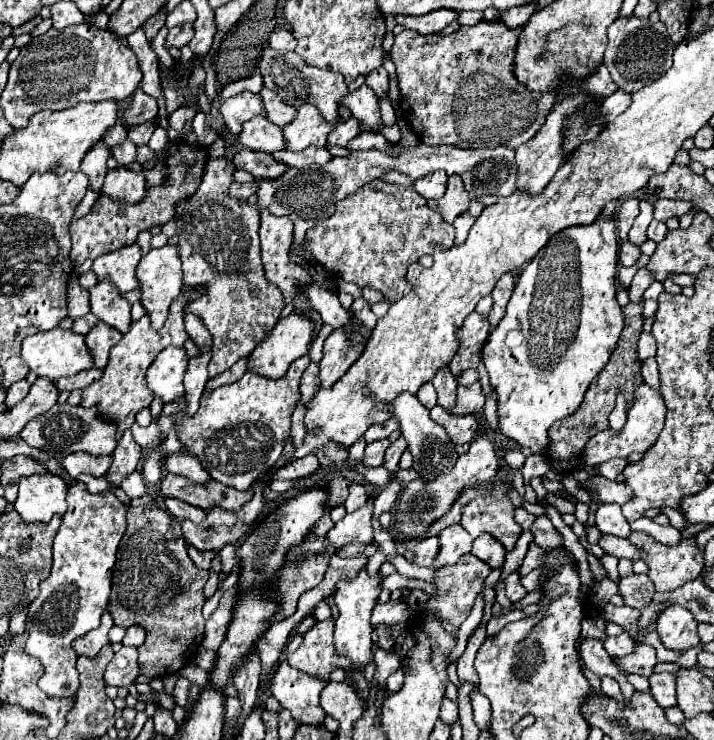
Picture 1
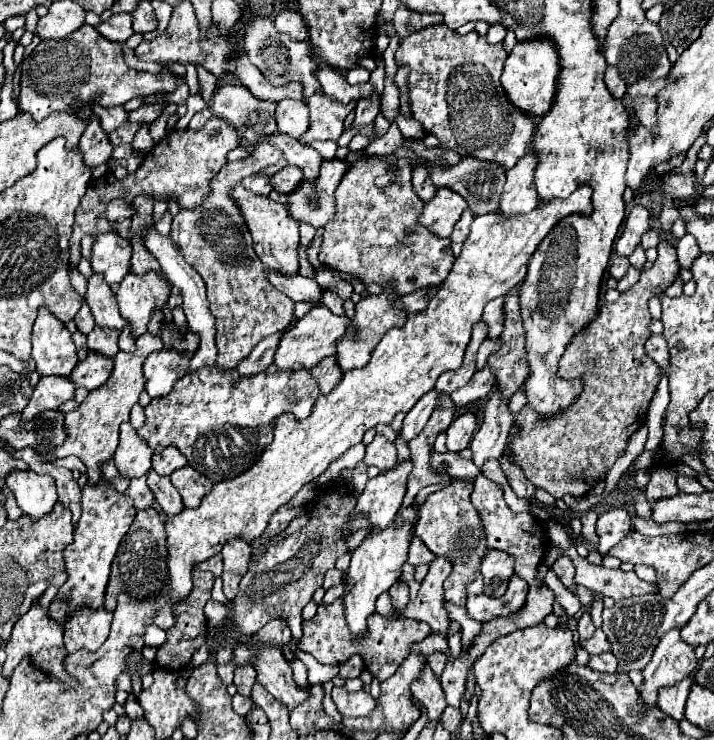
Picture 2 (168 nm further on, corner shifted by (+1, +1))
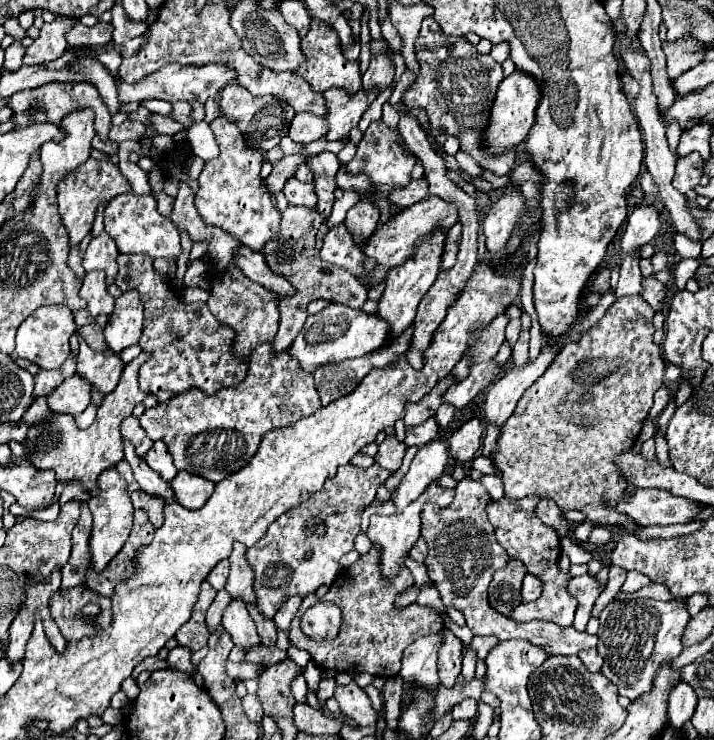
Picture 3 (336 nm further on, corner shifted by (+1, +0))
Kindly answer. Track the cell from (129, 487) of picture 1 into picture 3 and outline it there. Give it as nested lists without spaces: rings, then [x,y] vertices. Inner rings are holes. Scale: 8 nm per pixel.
[[[136,491],[130,495],[132,497],[132,505],[134,507],[140,507],[148,513],[154,529],[158,529],[164,521],[164,515],[162,515],[162,509],[164,509],[164,501],[160,497],[154,497],[150,493],[142,493],[142,491]]]

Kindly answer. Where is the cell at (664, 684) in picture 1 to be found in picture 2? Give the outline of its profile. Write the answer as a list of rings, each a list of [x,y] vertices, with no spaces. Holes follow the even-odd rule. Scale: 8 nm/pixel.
[[[686,678],[670,688],[662,688],[662,692],[658,694],[658,708],[662,712],[666,712],[668,716],[672,716],[674,720],[680,720],[684,716],[684,704],[688,698],[690,684],[692,684],[692,680]]]

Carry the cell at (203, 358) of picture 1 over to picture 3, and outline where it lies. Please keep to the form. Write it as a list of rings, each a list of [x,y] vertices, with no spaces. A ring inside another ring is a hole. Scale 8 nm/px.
[[[130,191],[114,197],[104,209],[104,229],[116,241],[120,253],[146,253],[154,259],[178,259],[180,255],[180,231],[174,229],[172,221],[158,213],[152,195],[136,195]]]

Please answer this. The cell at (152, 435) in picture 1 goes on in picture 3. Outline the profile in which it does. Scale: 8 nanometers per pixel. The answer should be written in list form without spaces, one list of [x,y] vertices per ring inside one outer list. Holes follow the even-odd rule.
[[[262,343],[254,349],[248,375],[240,385],[226,387],[212,397],[190,389],[168,403],[146,409],[140,425],[150,439],[160,439],[168,445],[178,471],[196,473],[218,483],[252,459],[266,431],[282,429],[302,417],[310,417],[320,407],[310,373],[298,369],[298,363],[287,351],[274,351],[272,343]]]

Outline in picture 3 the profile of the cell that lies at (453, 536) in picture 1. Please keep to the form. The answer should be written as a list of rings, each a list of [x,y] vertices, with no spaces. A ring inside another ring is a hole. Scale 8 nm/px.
[[[444,627],[444,631],[446,639],[438,655],[438,675],[440,675],[440,685],[454,687],[462,671],[462,641],[454,637],[454,633],[448,627]]]

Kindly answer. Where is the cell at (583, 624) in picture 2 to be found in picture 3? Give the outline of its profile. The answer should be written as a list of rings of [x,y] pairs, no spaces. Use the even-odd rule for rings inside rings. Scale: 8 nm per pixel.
[[[582,575],[582,577],[574,577],[568,585],[568,591],[572,597],[578,599],[578,609],[576,609],[576,619],[574,619],[574,627],[584,631],[586,623],[590,619],[590,611],[592,605],[596,601],[596,597],[604,591],[604,585],[600,585],[598,581],[594,581],[592,575]]]

